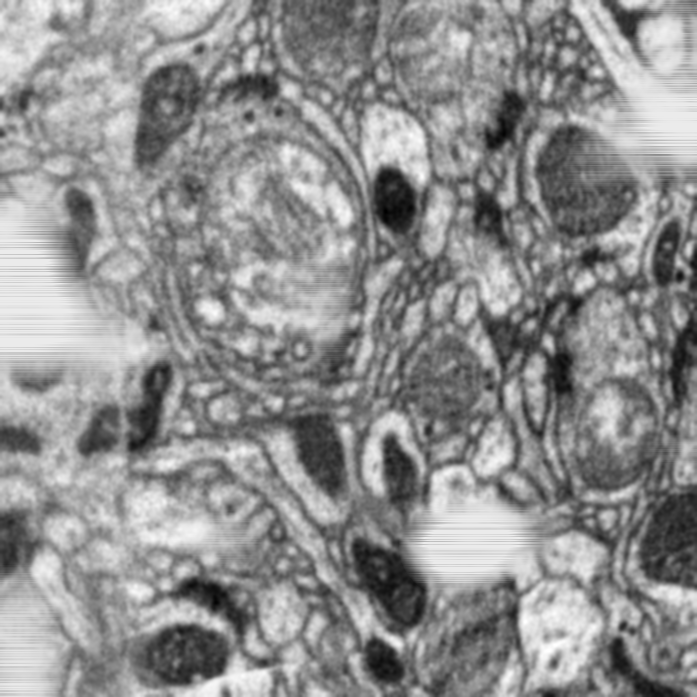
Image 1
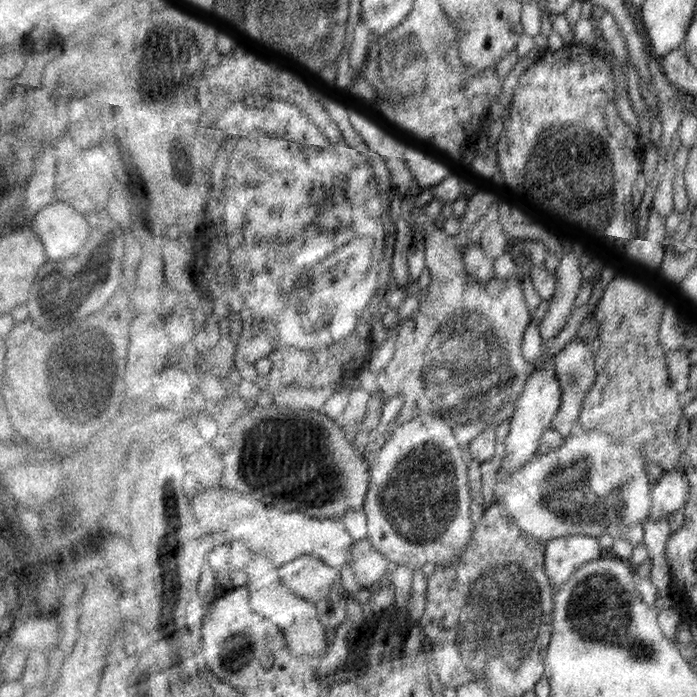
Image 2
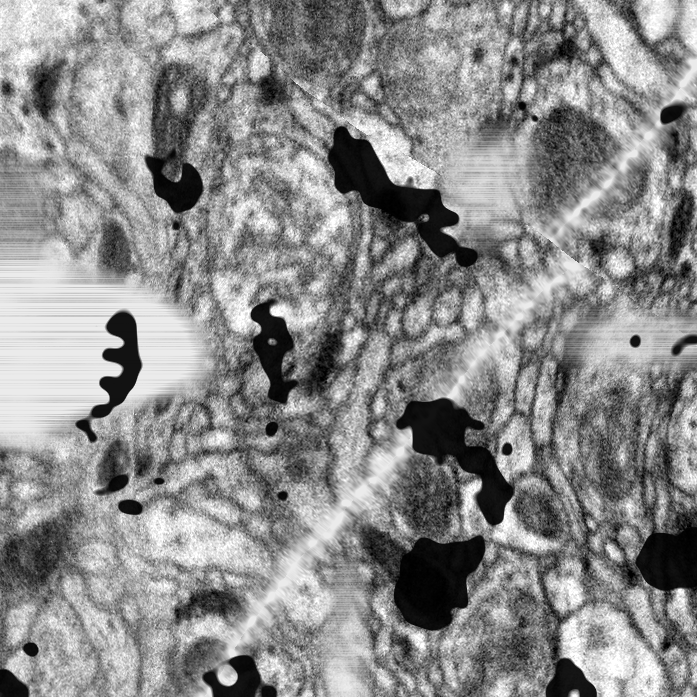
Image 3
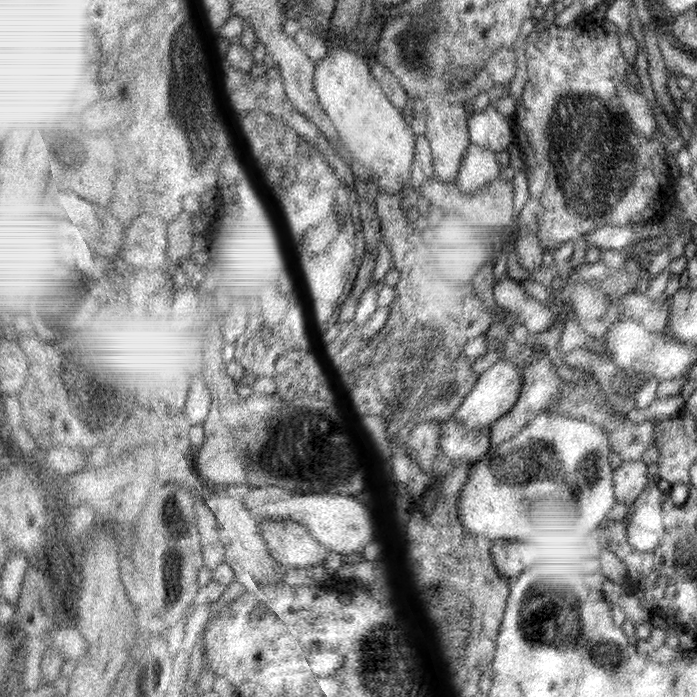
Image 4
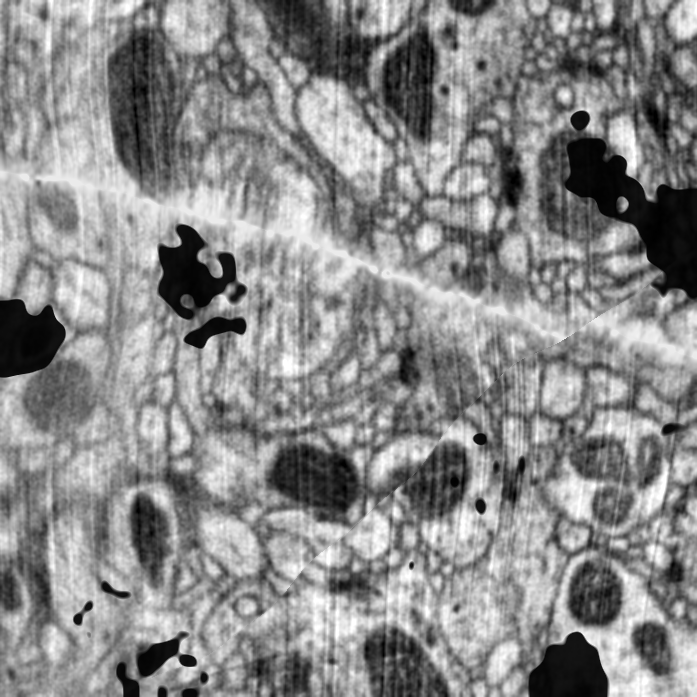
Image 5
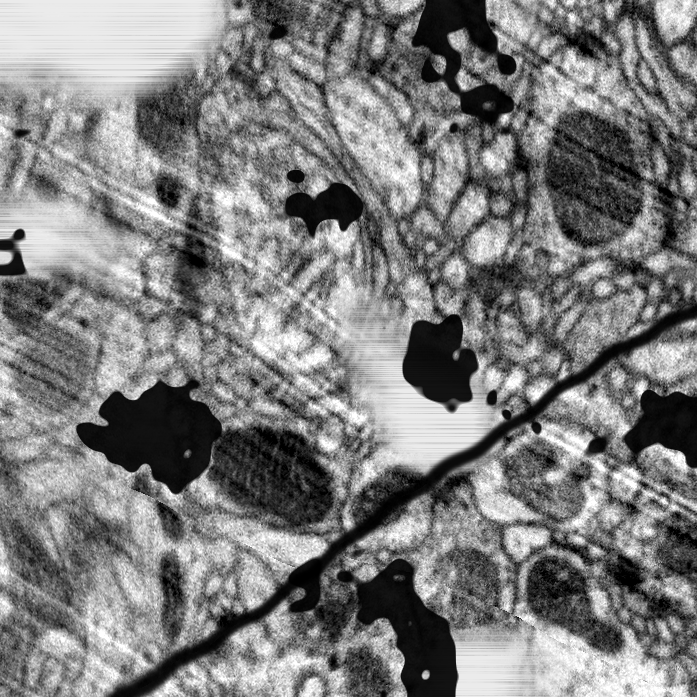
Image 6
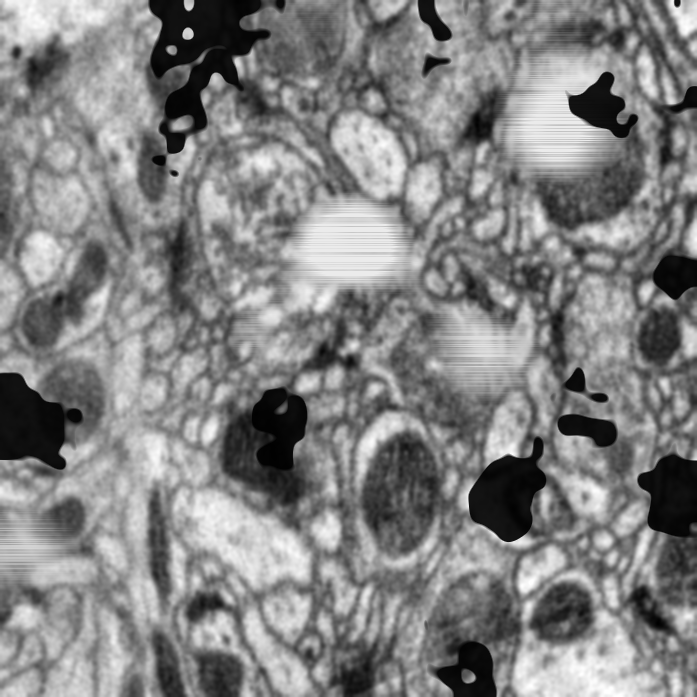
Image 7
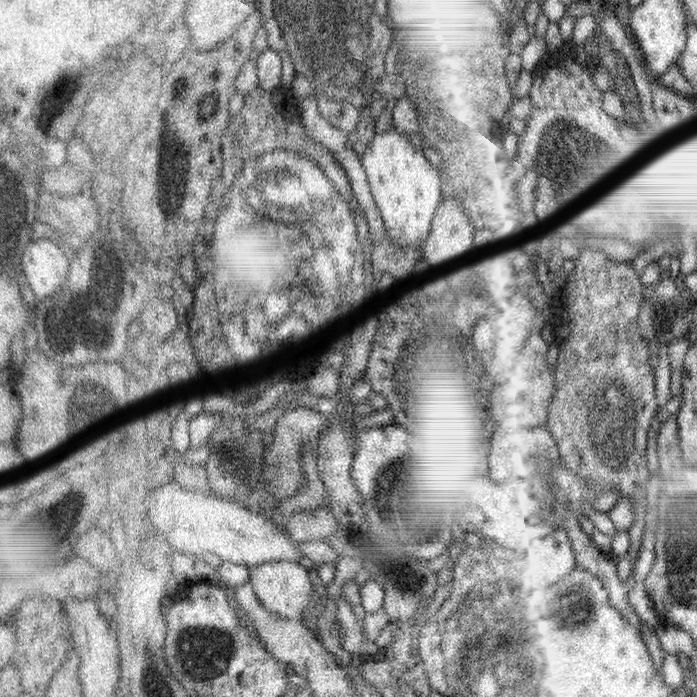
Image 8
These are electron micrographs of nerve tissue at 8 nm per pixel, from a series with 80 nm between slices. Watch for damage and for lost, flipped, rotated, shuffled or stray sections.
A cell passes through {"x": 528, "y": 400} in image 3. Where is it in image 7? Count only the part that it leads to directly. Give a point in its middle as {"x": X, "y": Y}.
{"x": 523, "y": 335}

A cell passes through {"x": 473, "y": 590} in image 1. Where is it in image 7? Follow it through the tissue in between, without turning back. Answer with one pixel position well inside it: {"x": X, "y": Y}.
{"x": 467, "y": 609}

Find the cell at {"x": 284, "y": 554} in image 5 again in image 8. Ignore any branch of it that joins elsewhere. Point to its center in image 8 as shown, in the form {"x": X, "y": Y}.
{"x": 285, "y": 588}

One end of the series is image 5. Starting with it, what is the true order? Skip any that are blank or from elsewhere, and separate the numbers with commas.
5, 4, 6, 2, 7, 8, 3, 1

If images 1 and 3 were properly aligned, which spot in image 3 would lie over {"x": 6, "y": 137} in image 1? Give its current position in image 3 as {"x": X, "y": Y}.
{"x": 34, "y": 146}

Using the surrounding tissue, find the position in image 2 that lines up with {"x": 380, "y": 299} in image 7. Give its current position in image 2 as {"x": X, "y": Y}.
{"x": 411, "y": 297}

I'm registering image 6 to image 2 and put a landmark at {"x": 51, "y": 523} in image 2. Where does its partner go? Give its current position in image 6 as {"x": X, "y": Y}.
{"x": 51, "y": 526}

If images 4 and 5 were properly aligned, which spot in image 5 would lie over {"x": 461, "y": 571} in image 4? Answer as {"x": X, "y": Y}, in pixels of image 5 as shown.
{"x": 528, "y": 550}

